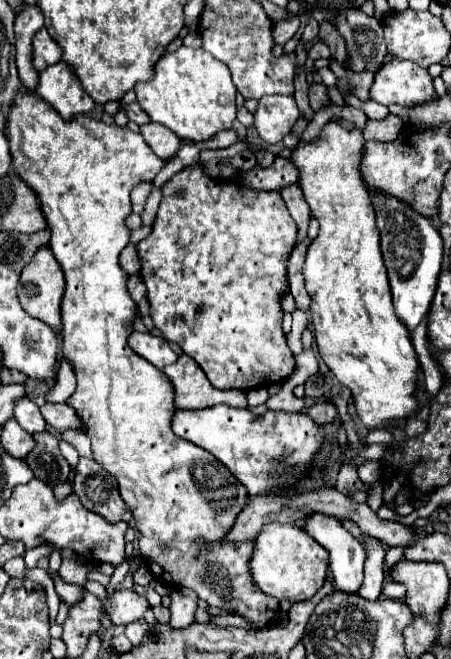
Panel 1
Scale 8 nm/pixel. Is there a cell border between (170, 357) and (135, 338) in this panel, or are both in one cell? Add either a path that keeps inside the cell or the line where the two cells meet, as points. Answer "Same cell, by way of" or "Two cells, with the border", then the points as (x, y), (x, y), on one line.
Same cell, by way of (143, 347)

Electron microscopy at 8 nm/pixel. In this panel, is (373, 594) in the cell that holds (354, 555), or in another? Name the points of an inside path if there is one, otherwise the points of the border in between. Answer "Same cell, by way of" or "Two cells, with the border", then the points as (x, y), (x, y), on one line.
Two cells, with the border (358, 594), (358, 591), (361, 589), (364, 578), (363, 566), (367, 557), (365, 546)

